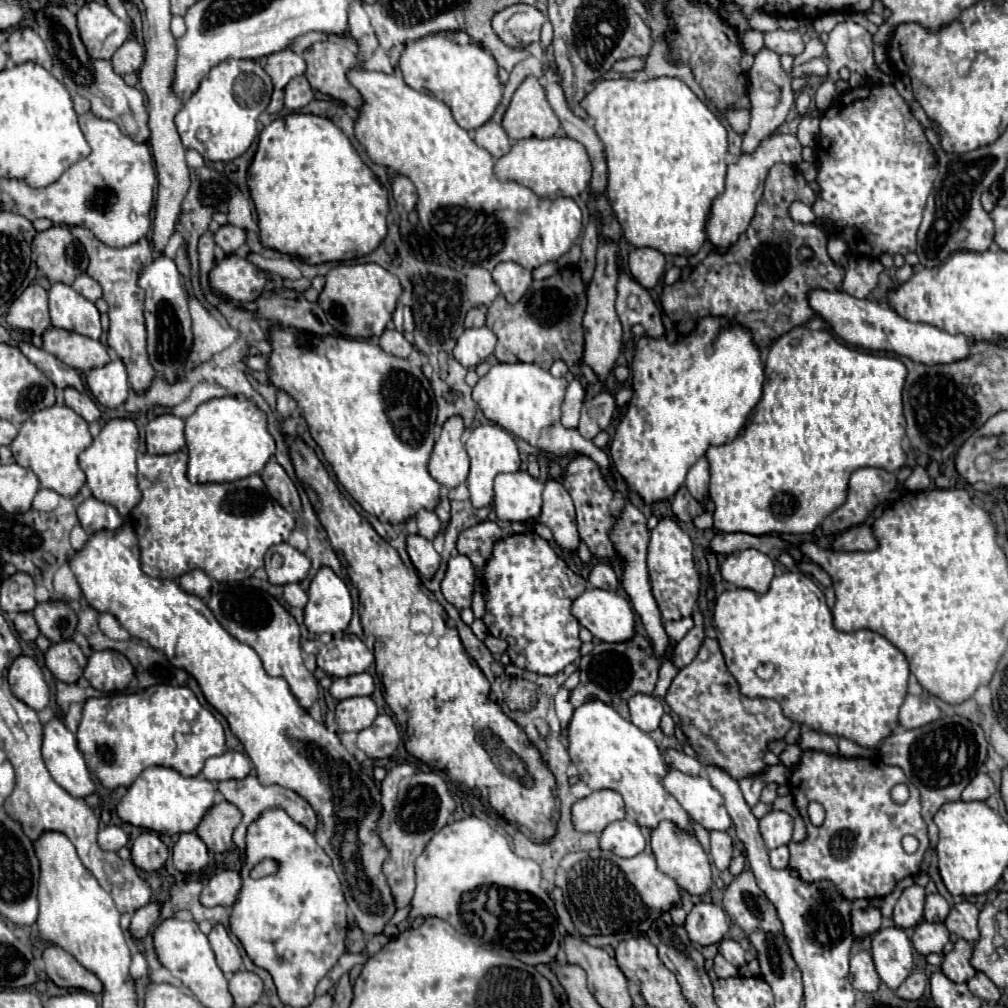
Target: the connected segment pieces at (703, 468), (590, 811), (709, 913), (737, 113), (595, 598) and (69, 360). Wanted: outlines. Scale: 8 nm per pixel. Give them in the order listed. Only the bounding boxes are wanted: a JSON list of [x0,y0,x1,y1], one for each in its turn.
[[686,458,710,504],[572,790,624,832],[684,902,728,946],[724,110,750,136],[572,588,634,642],[42,328,112,372]]

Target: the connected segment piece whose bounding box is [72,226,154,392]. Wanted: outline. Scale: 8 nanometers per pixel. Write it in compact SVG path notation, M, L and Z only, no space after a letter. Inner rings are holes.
M74 226L72 234L84 244L84 248L88 252L90 266L88 266L86 274L90 278L94 278L104 290L102 298L108 304L108 316L110 316L108 346L124 362L132 388L136 392L144 392L150 388L150 384L154 380L154 370L152 370L152 366L148 362L148 354L146 354L146 326L144 326L144 314L142 314L144 290L138 286L138 276L140 276L142 268L148 266L154 258L152 246L146 238L142 238L136 244L126 246L126 248L110 248L110 246L102 244L88 228L80 228L80 226Z

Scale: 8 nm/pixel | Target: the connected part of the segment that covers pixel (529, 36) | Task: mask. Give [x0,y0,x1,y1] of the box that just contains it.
[492,4,544,48]

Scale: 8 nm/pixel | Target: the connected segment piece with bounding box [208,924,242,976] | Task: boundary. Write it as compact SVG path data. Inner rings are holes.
M222 924L212 926L212 932L208 934L208 940L210 940L210 946L216 954L218 966L222 968L222 972L226 976L232 976L236 970L242 968L242 956L240 956L236 944L230 940L230 936L228 936L228 932Z

